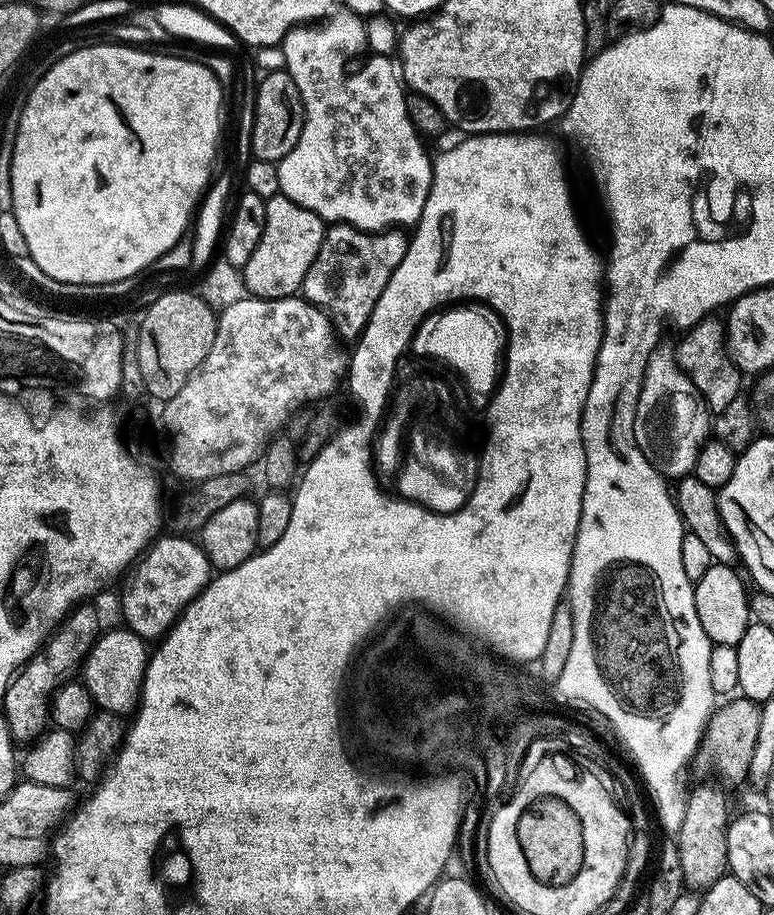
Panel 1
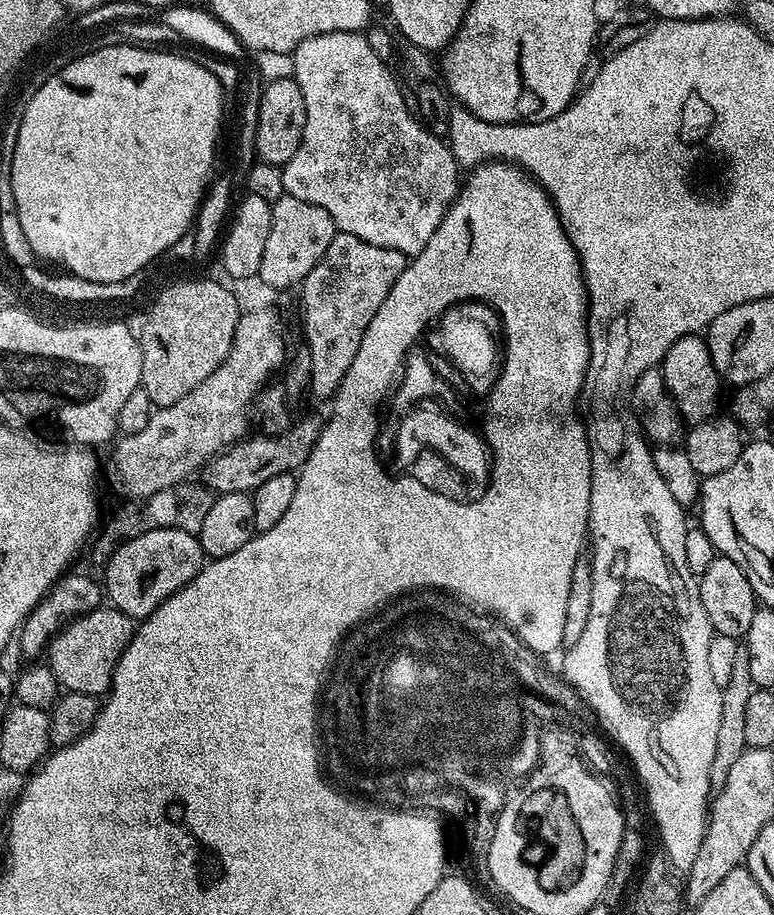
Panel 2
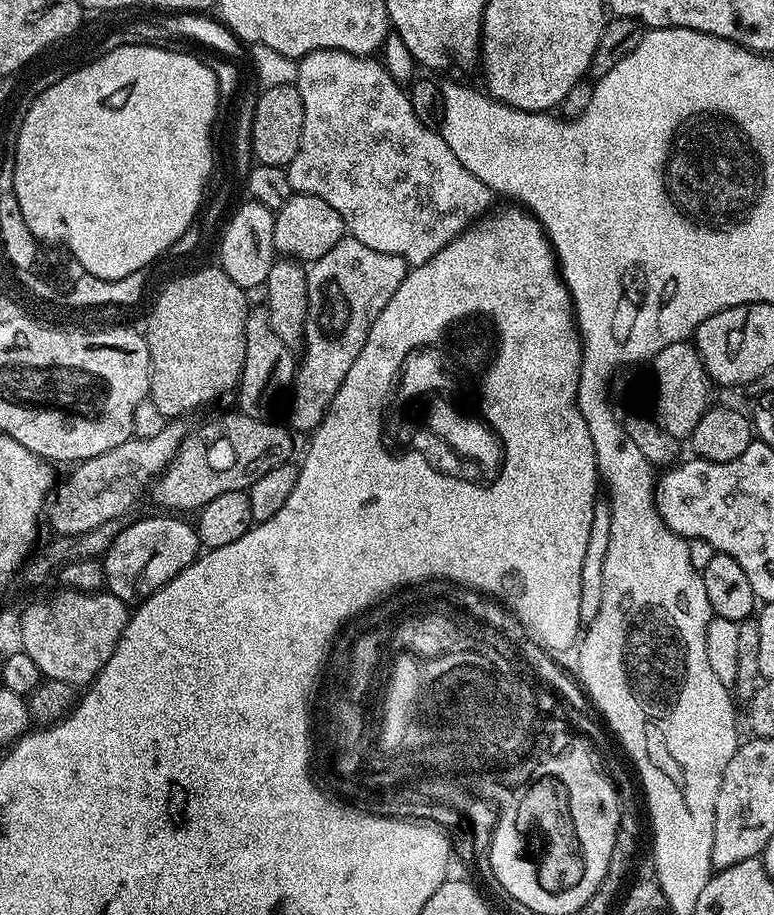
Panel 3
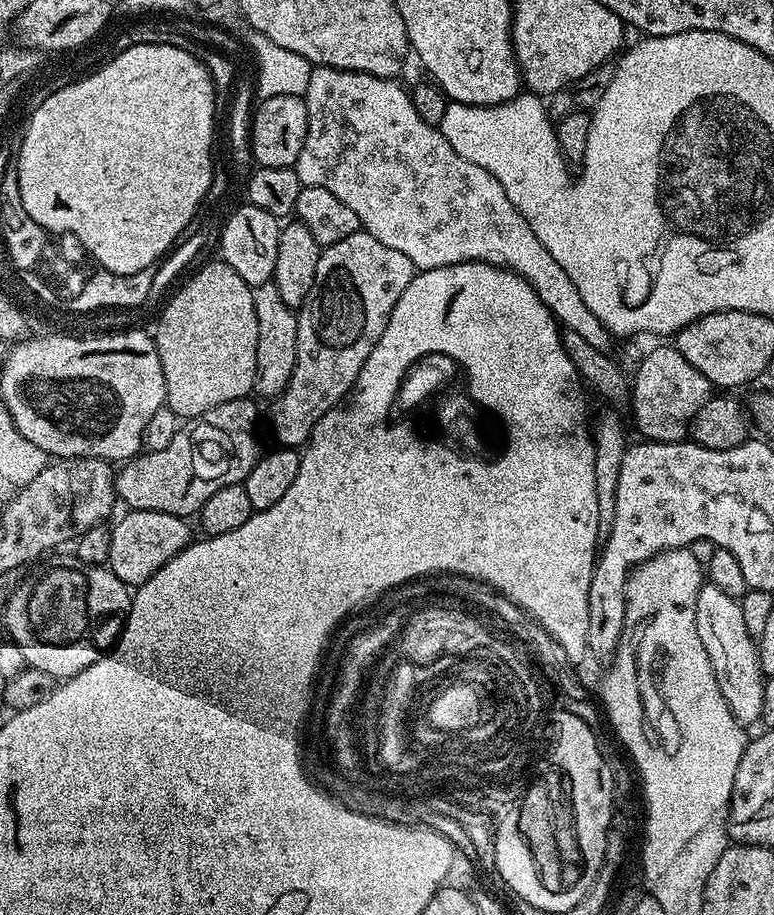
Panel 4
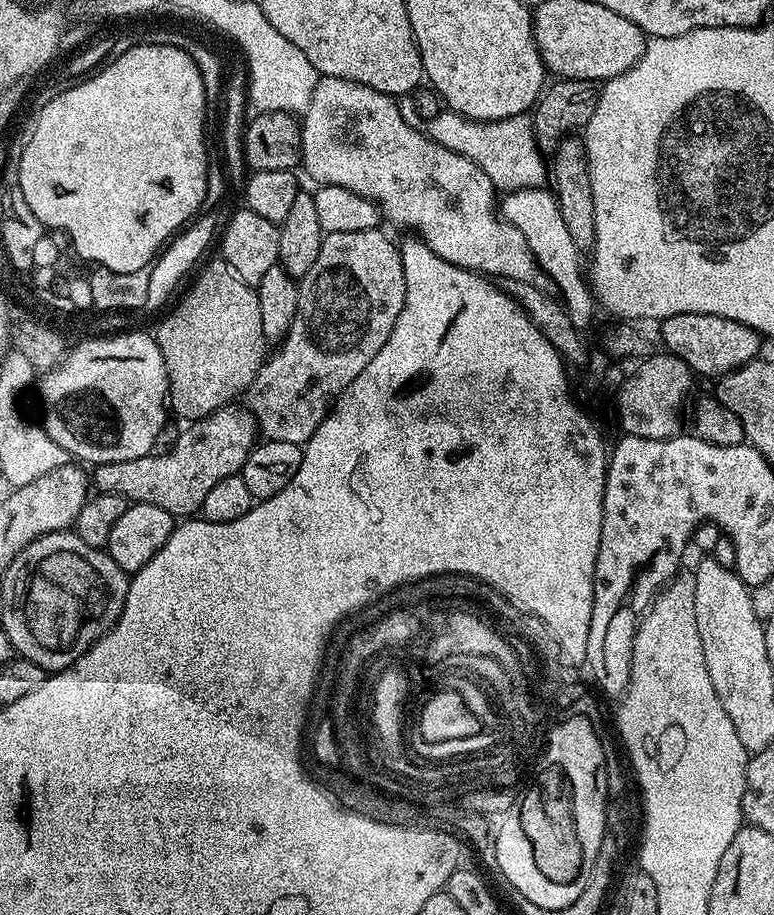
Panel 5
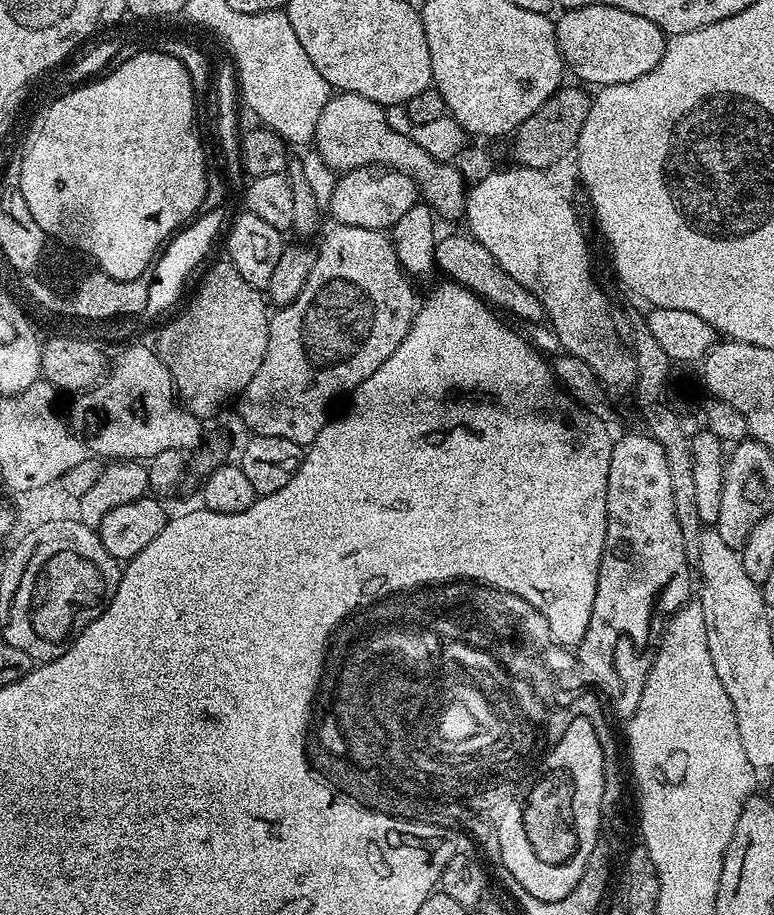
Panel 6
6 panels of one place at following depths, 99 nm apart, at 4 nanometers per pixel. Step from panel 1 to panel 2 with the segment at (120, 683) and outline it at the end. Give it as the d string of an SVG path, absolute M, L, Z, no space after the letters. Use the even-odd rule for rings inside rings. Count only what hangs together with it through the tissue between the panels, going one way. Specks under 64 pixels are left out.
M101 606L85 616L64 625L46 649L46 663L61 689L70 692L103 697L112 687L112 675L124 647L132 639L133 617L122 614L117 608Z

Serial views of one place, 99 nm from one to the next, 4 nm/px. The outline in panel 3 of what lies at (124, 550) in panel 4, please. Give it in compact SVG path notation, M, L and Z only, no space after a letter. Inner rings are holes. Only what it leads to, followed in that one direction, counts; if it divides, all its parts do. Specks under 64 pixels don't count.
M176 514L144 516L141 520L125 523L123 530L114 538L110 550L102 558L104 582L107 591L113 592L119 600L132 606L154 594L170 578L174 578L186 566L201 555L200 535L187 519Z

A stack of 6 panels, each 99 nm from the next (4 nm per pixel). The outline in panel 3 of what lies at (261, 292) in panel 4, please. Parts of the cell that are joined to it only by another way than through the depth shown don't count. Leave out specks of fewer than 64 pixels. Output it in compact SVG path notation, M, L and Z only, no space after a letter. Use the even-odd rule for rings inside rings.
M260 306L260 308L253 307L249 309L246 320L246 358L243 362L243 374L240 375L240 381L236 387L236 395L238 394L237 409L252 418L267 419L271 413L269 413L269 408L266 407L266 400L270 399L280 388L287 389L291 387L295 379L298 362L294 358L296 358L295 353L274 333L269 322L267 307Z

